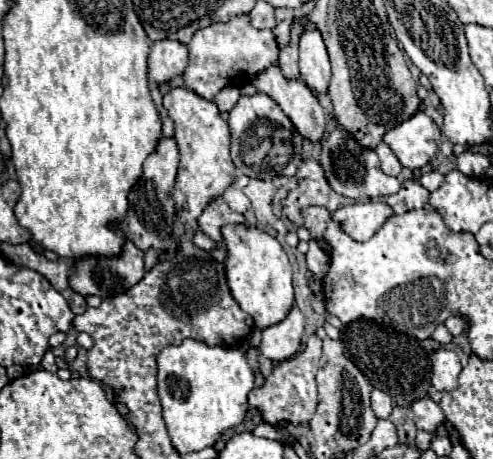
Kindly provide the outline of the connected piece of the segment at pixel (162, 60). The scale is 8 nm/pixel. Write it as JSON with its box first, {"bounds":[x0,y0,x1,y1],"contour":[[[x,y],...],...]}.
{"bounds":[149,40,189,82],"contour":[[[177,40],[153,42],[149,54],[149,82],[169,82],[185,72],[189,64],[189,50]]]}

